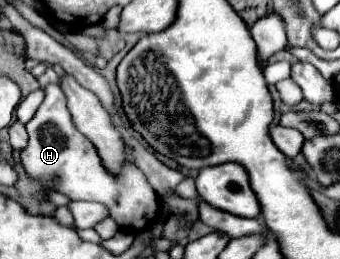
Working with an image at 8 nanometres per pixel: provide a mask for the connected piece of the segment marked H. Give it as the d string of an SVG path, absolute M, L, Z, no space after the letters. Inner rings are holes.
M49 83L45 89L45 99L39 105L33 119L25 125L29 133L29 143L21 151L21 163L25 171L45 183L57 183L57 191L63 195L85 195L85 197L69 197L71 201L87 199L107 205L115 223L127 231L145 229L159 213L159 197L145 179L145 173L133 163L125 163L121 177L113 177L103 167L93 143L81 135L67 111L65 93L59 83Z

